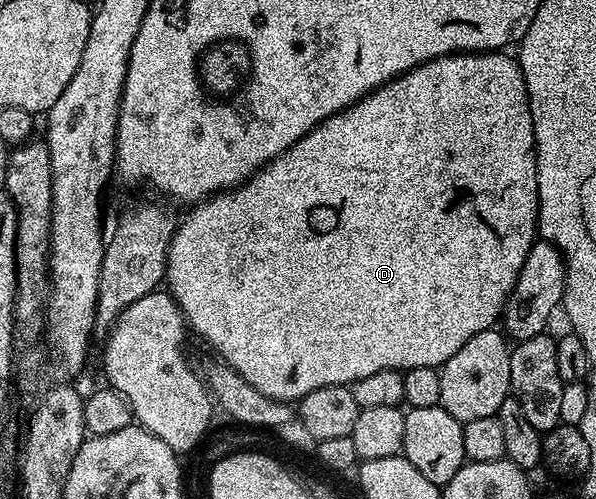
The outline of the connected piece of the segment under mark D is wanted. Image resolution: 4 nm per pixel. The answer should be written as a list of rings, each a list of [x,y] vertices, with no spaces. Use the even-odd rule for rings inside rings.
[[[483,51],[481,53],[455,53],[445,55],[439,59],[433,59],[427,63],[419,63],[411,71],[405,71],[398,78],[390,80],[382,87],[377,87],[369,95],[364,96],[360,101],[356,101],[350,107],[337,111],[332,117],[328,117],[320,125],[316,125],[296,145],[289,147],[284,153],[280,153],[266,164],[257,175],[250,176],[245,183],[228,191],[219,191],[217,195],[209,196],[197,205],[191,206],[183,223],[177,224],[176,230],[170,237],[170,249],[166,252],[166,278],[168,290],[178,303],[178,308],[182,310],[182,315],[186,318],[189,330],[194,331],[219,355],[217,357],[223,364],[233,369],[236,374],[254,386],[262,394],[270,398],[297,401],[303,399],[312,389],[320,389],[328,385],[345,387],[356,381],[360,377],[369,377],[372,373],[380,373],[384,369],[401,371],[405,373],[408,369],[417,367],[441,368],[442,364],[464,345],[476,333],[491,330],[501,320],[502,312],[506,309],[506,302],[516,285],[516,277],[520,277],[520,269],[524,265],[524,257],[528,257],[528,249],[536,241],[538,230],[538,170],[536,169],[536,153],[534,152],[534,122],[530,112],[530,98],[528,89],[524,85],[522,71],[518,68],[517,58],[506,56],[502,51]]]

